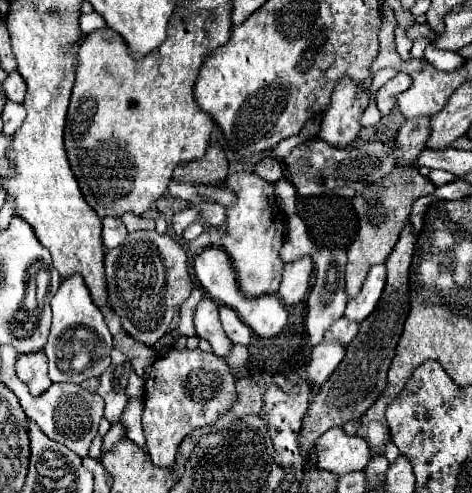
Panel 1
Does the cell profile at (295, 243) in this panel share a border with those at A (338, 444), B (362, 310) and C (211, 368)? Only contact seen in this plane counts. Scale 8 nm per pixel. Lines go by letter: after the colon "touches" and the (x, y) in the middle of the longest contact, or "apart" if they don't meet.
A: apart
B: apart
C: apart

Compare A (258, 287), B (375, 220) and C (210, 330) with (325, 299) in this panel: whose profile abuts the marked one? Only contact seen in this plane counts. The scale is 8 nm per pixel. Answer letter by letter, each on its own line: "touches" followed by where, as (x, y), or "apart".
A: apart
B: touches (343, 277)
C: apart

